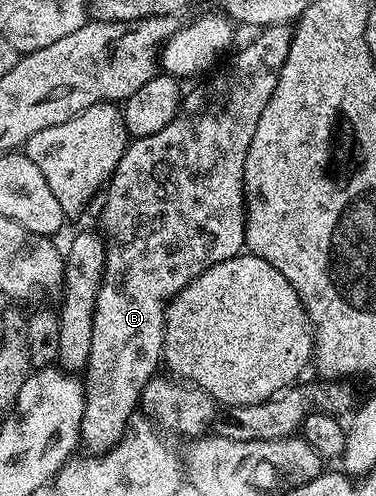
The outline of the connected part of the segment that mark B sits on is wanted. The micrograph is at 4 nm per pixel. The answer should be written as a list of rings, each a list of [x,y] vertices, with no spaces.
[[[288,23],[262,27],[246,47],[234,50],[228,56],[229,67],[225,67],[210,83],[197,87],[194,91],[187,90],[180,100],[177,115],[157,133],[141,138],[134,138],[129,148],[123,153],[113,176],[109,178],[107,190],[104,192],[105,204],[101,207],[101,227],[105,240],[105,268],[101,278],[99,297],[93,314],[93,332],[91,333],[91,353],[89,362],[83,372],[85,384],[85,404],[81,421],[81,443],[86,452],[100,453],[109,451],[120,439],[125,438],[129,429],[129,419],[138,410],[141,402],[141,388],[147,381],[158,374],[157,366],[163,363],[165,350],[165,310],[169,303],[185,288],[199,273],[203,273],[211,265],[219,265],[219,261],[227,261],[231,257],[242,254],[245,247],[245,186],[243,185],[243,165],[247,161],[247,149],[251,149],[251,137],[255,137],[255,125],[259,125],[259,117],[263,117],[263,109],[267,109],[267,101],[271,101],[271,93],[275,93],[275,85],[279,81],[279,73],[283,69],[283,61],[287,61],[287,53],[291,49],[293,27]]]

